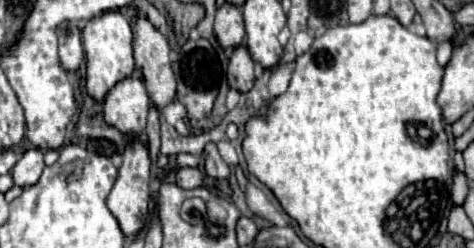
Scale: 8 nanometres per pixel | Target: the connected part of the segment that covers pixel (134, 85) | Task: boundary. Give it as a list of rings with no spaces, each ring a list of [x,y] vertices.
[[[140,78],[120,80],[104,98],[104,120],[122,134],[138,136],[146,128],[148,92]]]

